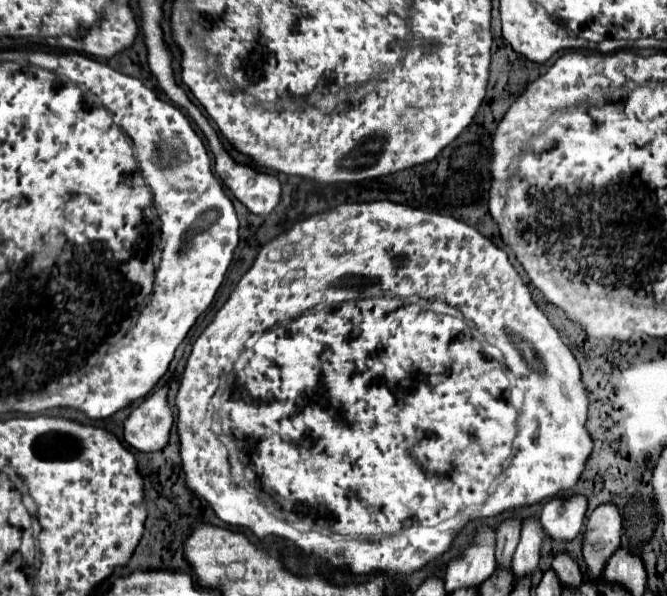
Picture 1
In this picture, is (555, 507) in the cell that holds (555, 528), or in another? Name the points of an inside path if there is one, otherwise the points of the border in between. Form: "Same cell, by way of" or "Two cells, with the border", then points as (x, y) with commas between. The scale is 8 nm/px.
Same cell, by way of (548, 524)

